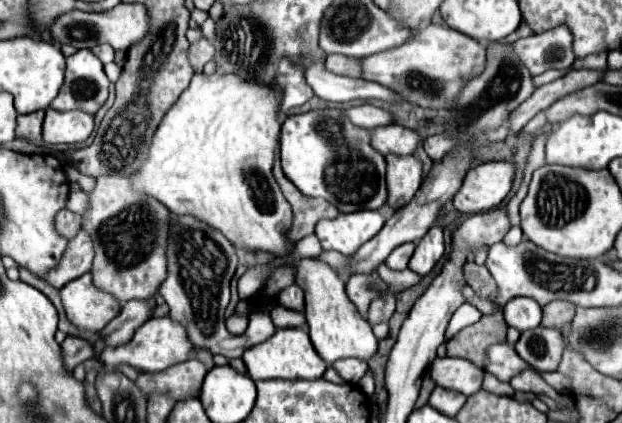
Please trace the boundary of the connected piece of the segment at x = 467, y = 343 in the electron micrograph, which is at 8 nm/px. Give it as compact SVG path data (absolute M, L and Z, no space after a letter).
M501 312L487 314L479 322L463 328L447 342L447 356L457 356L483 368L483 356L491 344L503 342L507 336L507 324Z

